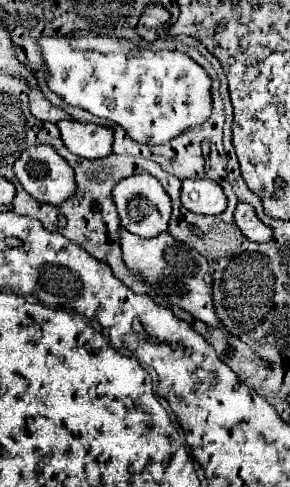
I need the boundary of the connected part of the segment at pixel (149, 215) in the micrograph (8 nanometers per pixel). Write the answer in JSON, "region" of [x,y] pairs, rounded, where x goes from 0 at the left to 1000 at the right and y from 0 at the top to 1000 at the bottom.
{"region":[[[472,357],[472,361],[445,361],[417,370],[390,390],[390,411],[417,448],[417,464],[438,468],[445,476],[493,485],[493,489],[521,489],[521,485],[548,485],[576,476],[576,460],[583,460],[590,431],[597,431],[590,407],[562,390],[548,370],[528,366],[521,357]]]}

